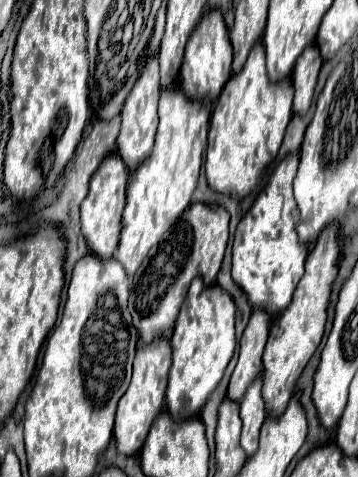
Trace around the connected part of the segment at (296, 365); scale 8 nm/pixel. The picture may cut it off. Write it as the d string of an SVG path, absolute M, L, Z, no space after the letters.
M327 226L321 232L315 248L307 256L305 276L301 278L291 304L271 324L269 340L263 354L263 400L267 406L267 414L273 418L279 418L285 412L303 368L307 366L309 358L315 354L317 346L321 344L325 332L331 284L337 276L339 254L341 248L339 248L337 226Z

